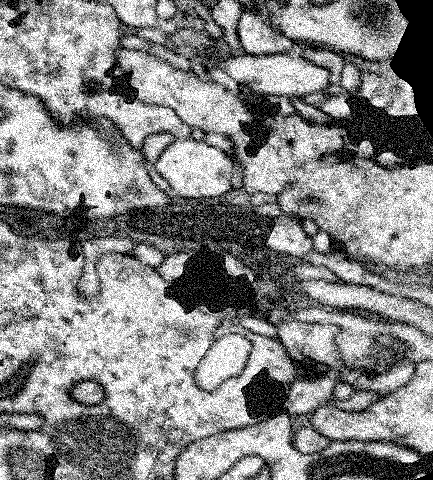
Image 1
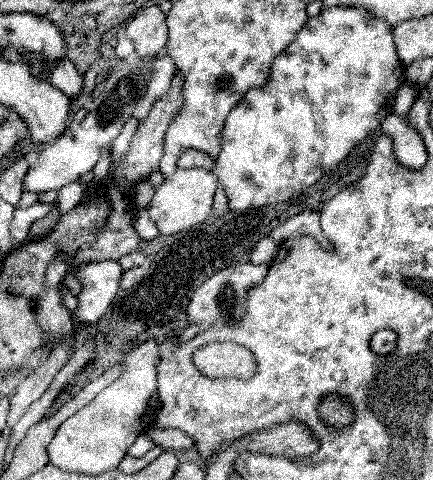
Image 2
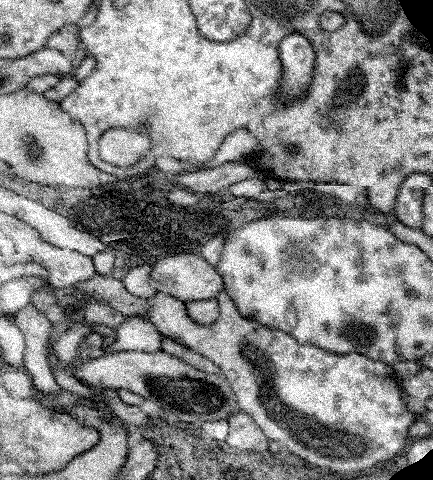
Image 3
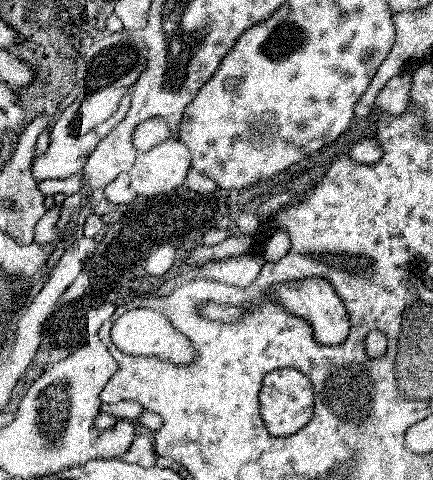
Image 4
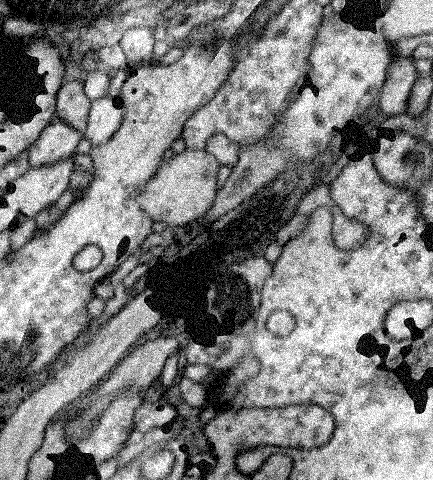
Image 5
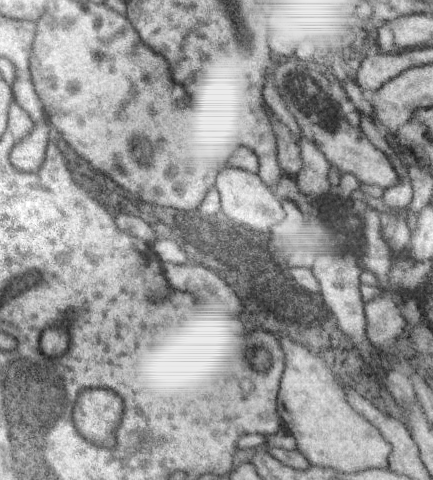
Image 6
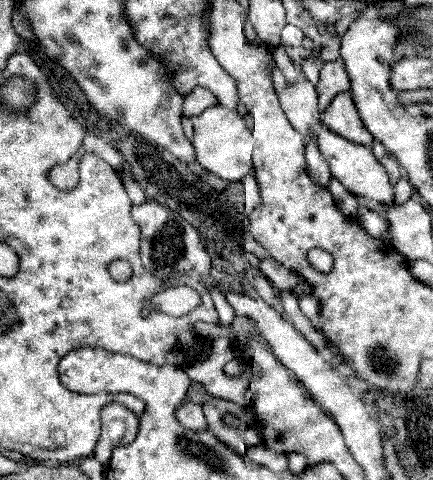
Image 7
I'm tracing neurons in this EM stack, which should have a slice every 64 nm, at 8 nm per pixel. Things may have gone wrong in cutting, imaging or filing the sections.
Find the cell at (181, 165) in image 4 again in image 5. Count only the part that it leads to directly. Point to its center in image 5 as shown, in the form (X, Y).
(184, 189)

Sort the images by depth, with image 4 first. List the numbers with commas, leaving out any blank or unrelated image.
4, 3, 6, 2, 1, 7, 5

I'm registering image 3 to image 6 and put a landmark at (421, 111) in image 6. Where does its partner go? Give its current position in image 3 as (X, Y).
(87, 446)

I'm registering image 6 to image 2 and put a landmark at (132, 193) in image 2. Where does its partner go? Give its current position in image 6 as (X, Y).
(300, 193)

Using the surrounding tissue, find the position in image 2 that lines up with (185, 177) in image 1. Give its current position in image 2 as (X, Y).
(193, 203)

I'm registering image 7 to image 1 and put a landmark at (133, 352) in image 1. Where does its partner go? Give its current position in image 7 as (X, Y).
(65, 257)

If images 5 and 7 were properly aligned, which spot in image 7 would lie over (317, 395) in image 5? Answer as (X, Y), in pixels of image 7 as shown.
(77, 337)

